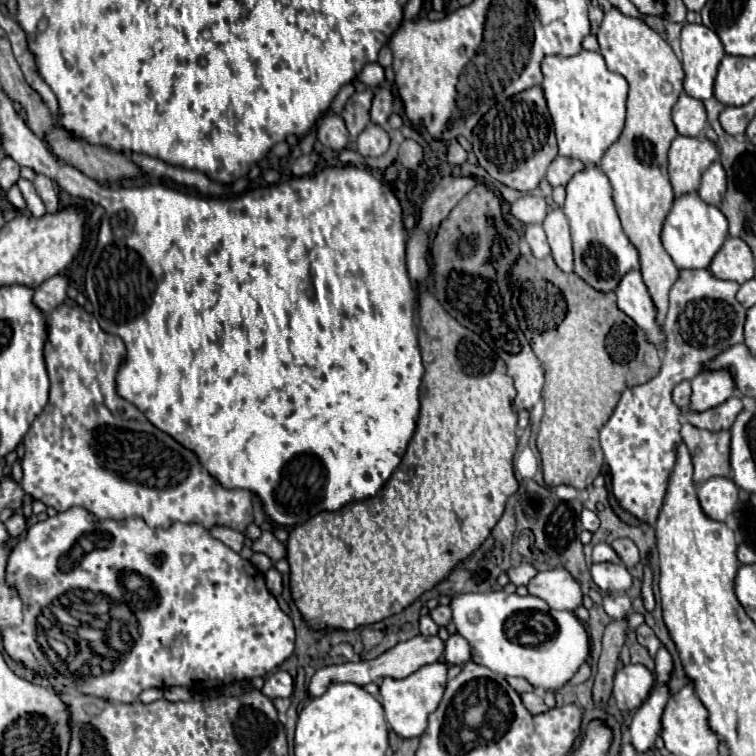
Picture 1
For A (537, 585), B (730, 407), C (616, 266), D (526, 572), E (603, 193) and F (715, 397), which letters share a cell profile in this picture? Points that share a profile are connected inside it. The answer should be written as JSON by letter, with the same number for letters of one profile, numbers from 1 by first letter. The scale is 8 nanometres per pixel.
{"A":1,"B":2,"C":3,"D":4,"E":3,"F":5}

